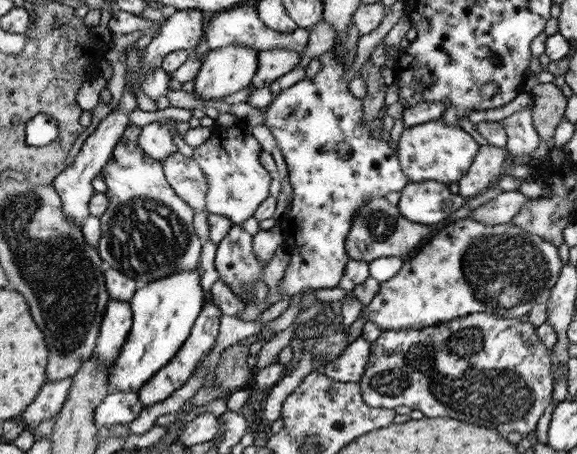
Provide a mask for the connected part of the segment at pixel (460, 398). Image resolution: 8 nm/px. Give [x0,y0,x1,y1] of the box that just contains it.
[359,313,552,438]

